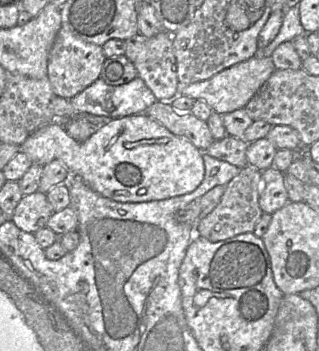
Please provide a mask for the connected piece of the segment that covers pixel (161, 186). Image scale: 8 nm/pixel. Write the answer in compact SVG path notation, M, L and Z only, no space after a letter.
M146 114L112 119L84 142L77 142L59 121L54 121L33 132L19 150L39 166L61 160L71 174L80 176L92 190L124 203L157 201L191 193L202 183L205 174L205 151L174 135Z

